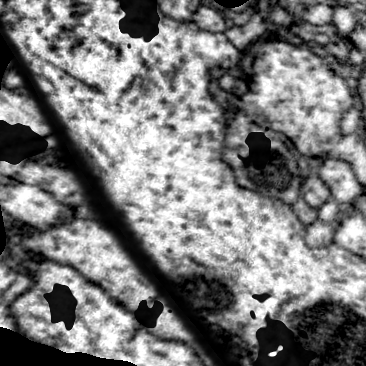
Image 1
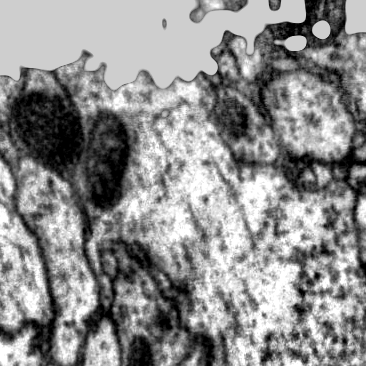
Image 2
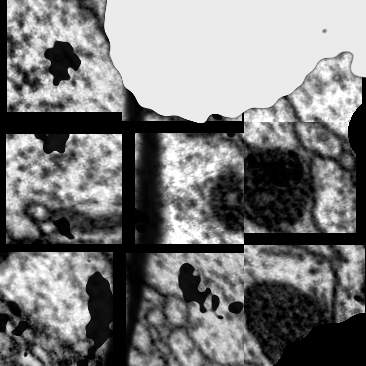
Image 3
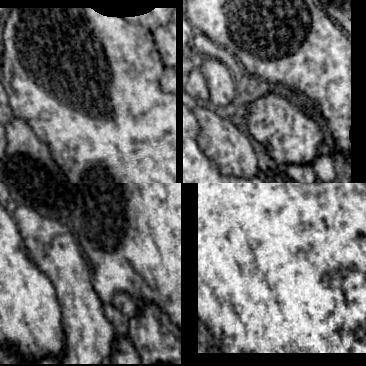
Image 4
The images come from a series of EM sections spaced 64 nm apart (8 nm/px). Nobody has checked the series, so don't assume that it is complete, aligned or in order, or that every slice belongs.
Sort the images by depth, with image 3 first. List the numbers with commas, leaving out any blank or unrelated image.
3, 1, 2, 4

